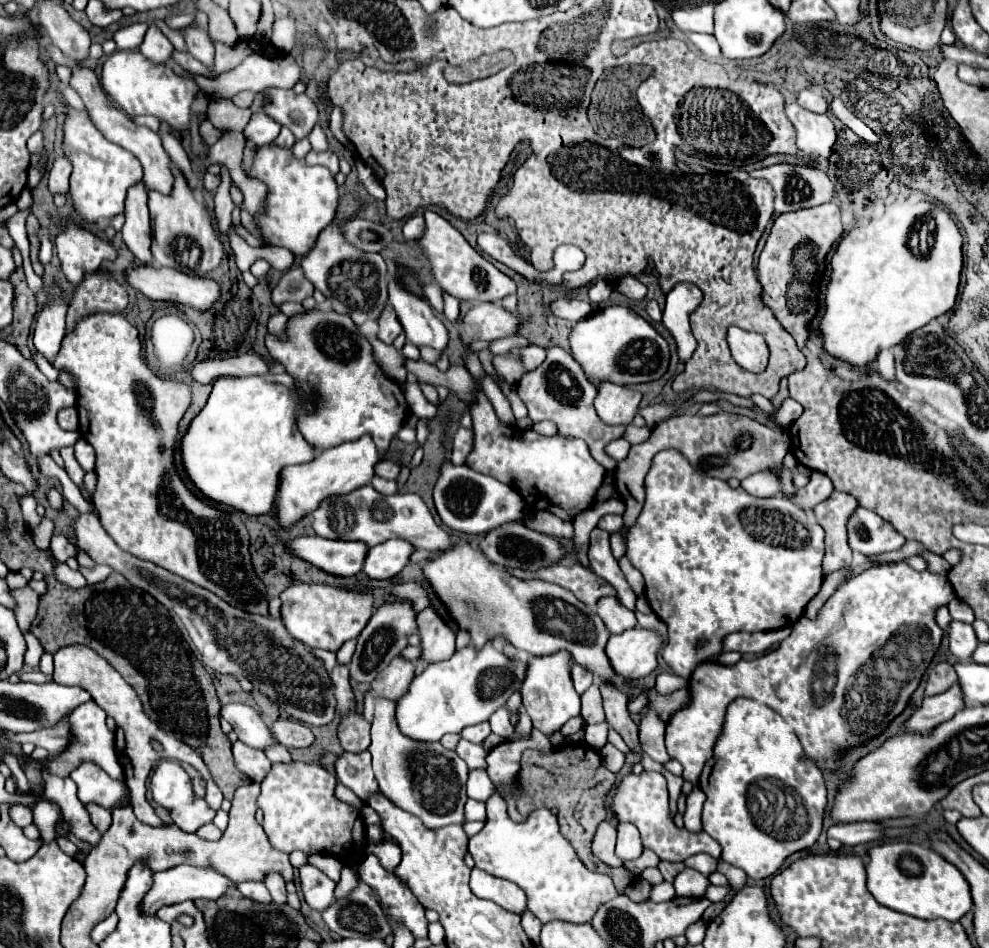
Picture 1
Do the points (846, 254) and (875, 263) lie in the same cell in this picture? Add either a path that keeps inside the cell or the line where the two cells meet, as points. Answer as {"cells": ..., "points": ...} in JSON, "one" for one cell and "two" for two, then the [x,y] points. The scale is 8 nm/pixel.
{"cells":"one","points":[[860,255]]}

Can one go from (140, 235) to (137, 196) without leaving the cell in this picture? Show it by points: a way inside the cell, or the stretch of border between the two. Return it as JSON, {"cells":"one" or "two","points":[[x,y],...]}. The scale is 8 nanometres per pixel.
{"cells":"one","points":[[137,226]]}

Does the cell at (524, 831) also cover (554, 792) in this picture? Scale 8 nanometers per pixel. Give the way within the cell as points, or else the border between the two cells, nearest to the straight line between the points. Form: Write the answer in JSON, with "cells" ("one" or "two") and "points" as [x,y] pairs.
{"cells":"two","points":[[502,796],[507,803],[509,816],[514,821],[525,821],[531,812],[544,807],[554,811],[561,834],[568,840]]}

